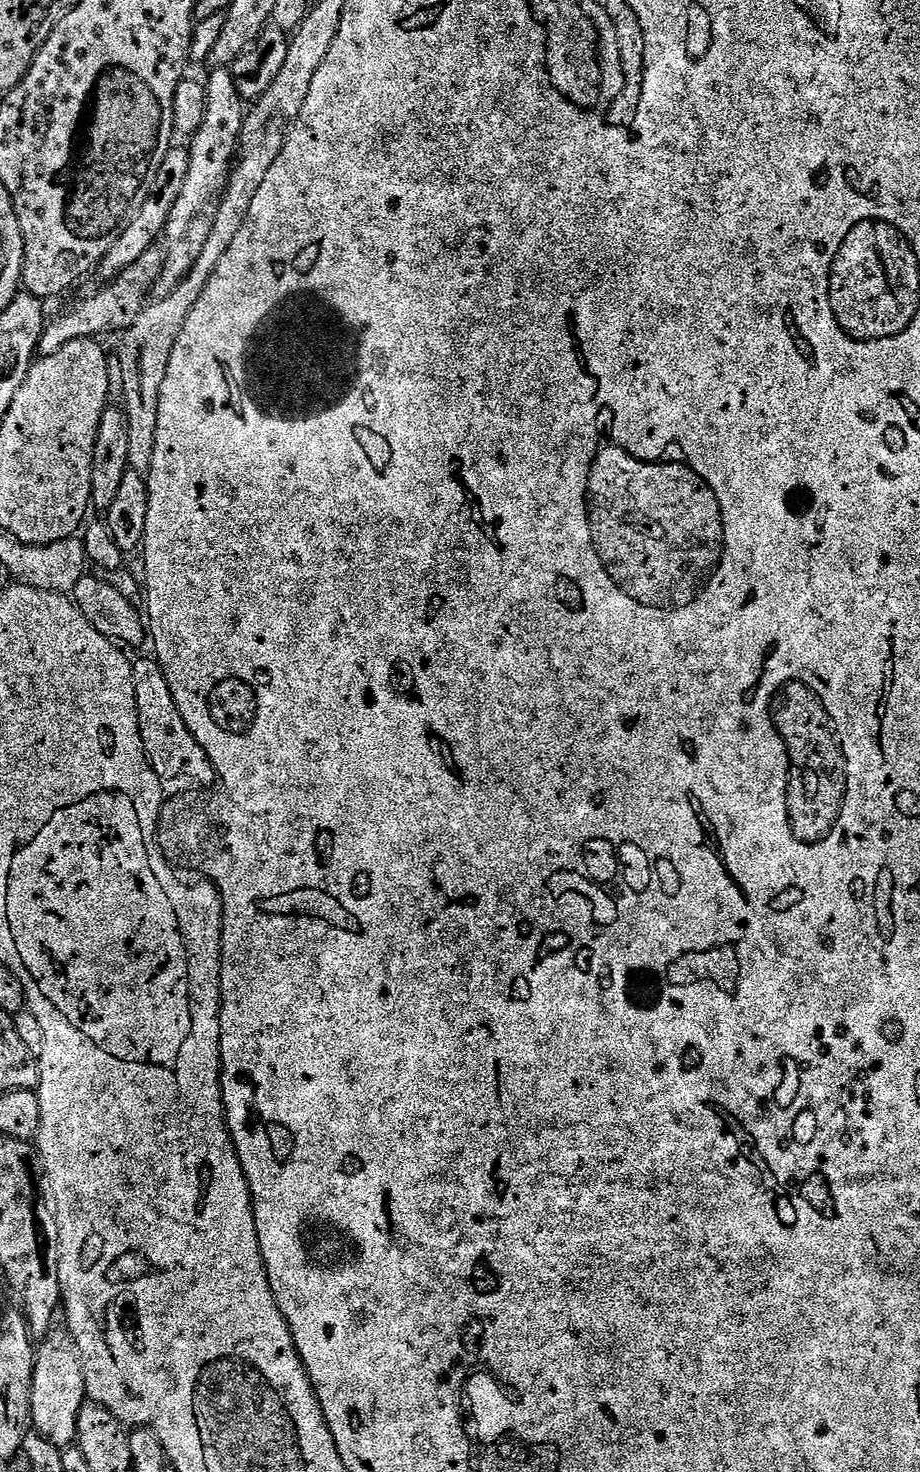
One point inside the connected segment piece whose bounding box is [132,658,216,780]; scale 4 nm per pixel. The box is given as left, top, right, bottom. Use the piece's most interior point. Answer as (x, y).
(172, 750)

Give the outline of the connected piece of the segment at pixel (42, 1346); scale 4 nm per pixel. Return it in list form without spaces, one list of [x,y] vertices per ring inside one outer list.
[[[53,1330],[35,1345],[36,1361],[32,1371],[30,1394],[31,1427],[61,1450],[75,1441],[78,1430],[78,1414],[84,1403],[84,1375],[76,1343],[66,1330]]]

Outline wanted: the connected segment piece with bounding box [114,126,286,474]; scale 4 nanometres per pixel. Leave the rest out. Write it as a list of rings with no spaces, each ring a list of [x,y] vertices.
[[[268,126],[255,133],[249,139],[252,141],[249,144],[247,141],[239,149],[238,159],[232,165],[232,173],[228,176],[228,184],[224,187],[216,217],[210,226],[210,238],[206,238],[206,246],[202,246],[202,254],[198,254],[198,262],[194,262],[190,274],[186,274],[186,278],[181,280],[174,291],[156,298],[160,300],[153,299],[145,304],[132,325],[119,333],[120,345],[116,348],[116,356],[114,352],[114,360],[120,363],[120,384],[124,387],[122,407],[128,419],[130,434],[128,467],[136,472],[146,474],[152,465],[154,438],[158,434],[158,398],[162,394],[162,382],[166,382],[166,366],[170,362],[170,354],[174,354],[174,342],[178,342],[178,334],[182,334],[182,326],[186,326],[190,310],[194,310],[218,262],[222,262],[222,254],[230,250],[238,230],[242,230],[242,222],[246,222],[246,214],[250,214],[250,206],[270,166],[274,166],[278,154],[282,154],[286,146],[285,129],[276,127]]]

